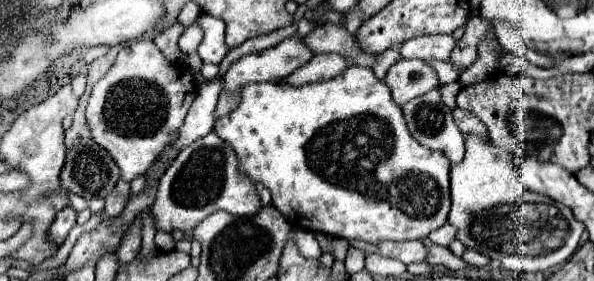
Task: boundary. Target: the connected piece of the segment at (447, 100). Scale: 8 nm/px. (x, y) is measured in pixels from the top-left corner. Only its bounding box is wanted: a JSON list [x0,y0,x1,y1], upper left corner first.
[440,82,462,110]

